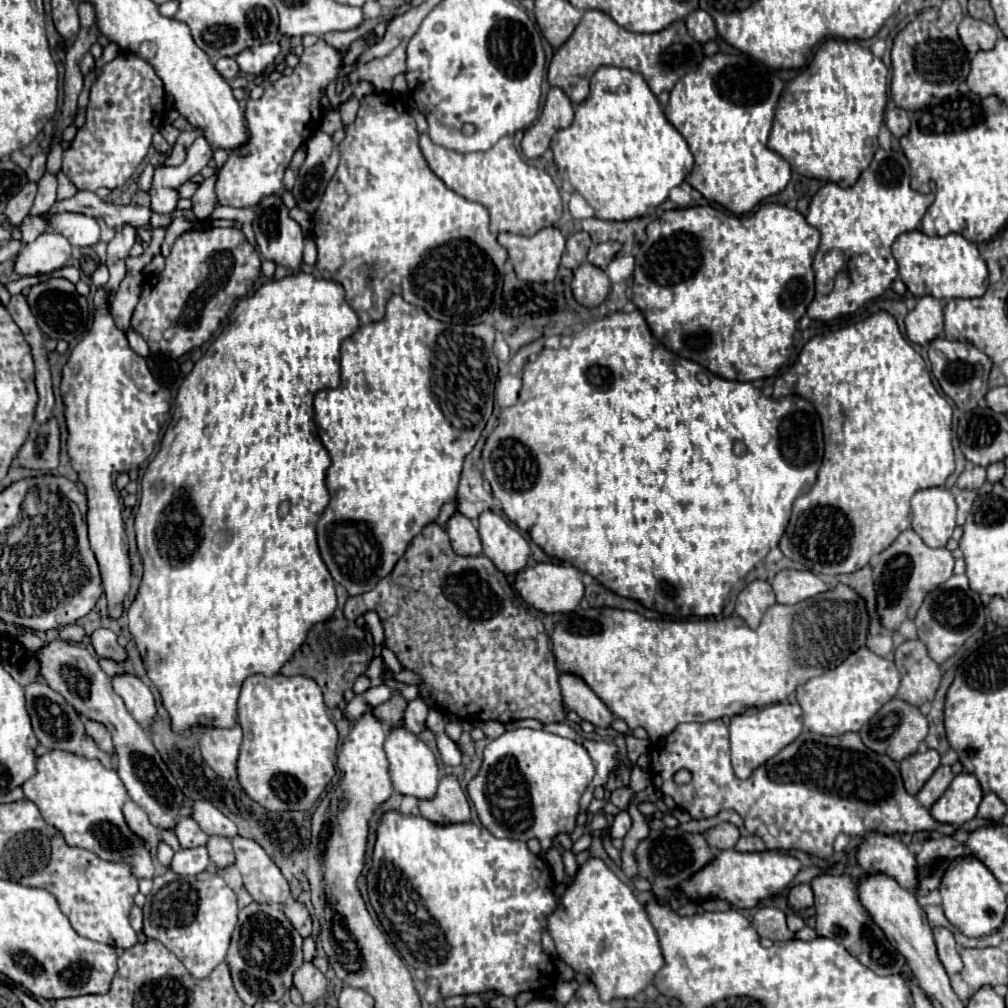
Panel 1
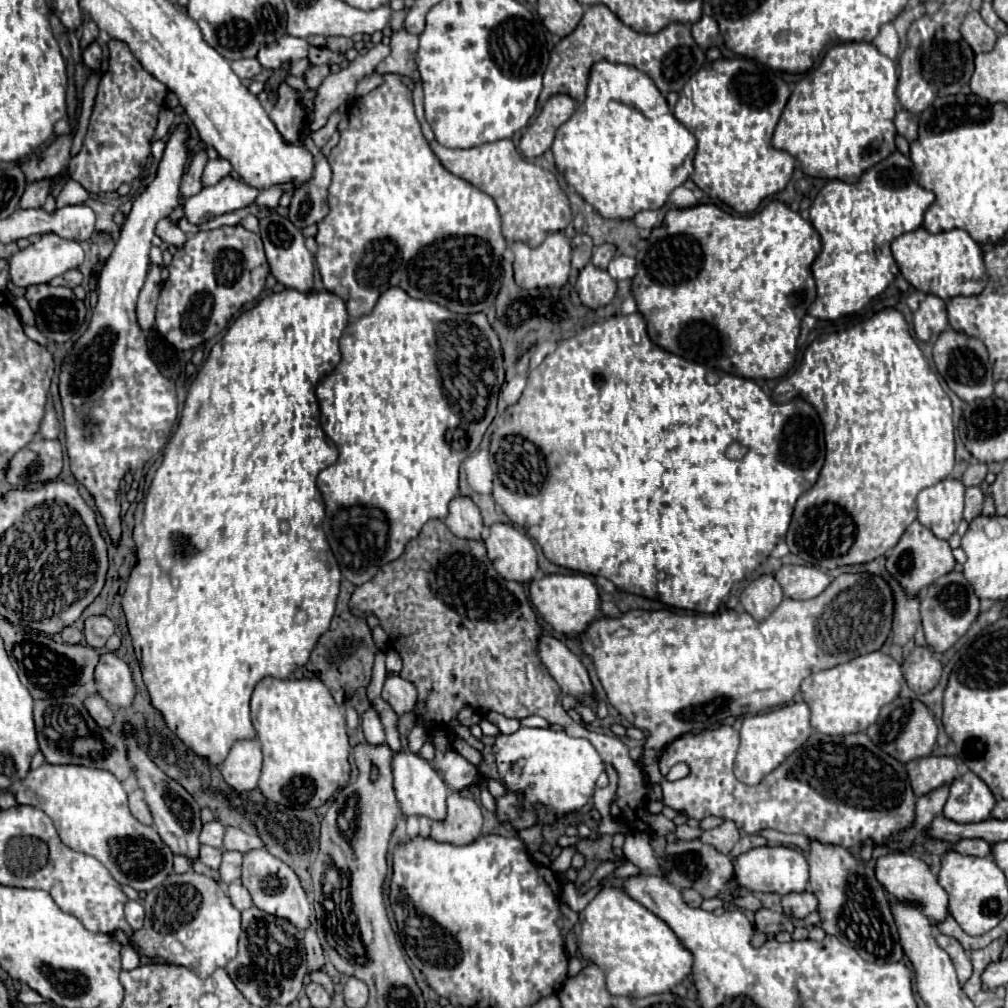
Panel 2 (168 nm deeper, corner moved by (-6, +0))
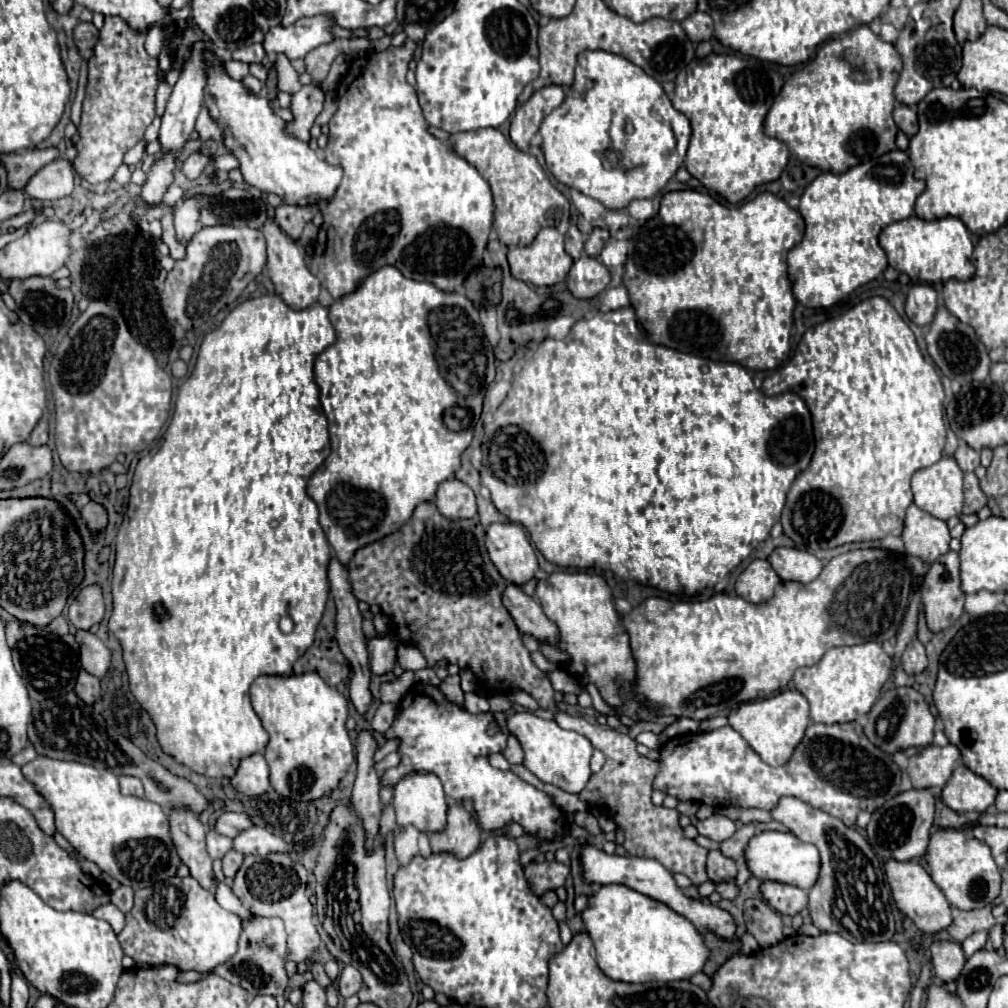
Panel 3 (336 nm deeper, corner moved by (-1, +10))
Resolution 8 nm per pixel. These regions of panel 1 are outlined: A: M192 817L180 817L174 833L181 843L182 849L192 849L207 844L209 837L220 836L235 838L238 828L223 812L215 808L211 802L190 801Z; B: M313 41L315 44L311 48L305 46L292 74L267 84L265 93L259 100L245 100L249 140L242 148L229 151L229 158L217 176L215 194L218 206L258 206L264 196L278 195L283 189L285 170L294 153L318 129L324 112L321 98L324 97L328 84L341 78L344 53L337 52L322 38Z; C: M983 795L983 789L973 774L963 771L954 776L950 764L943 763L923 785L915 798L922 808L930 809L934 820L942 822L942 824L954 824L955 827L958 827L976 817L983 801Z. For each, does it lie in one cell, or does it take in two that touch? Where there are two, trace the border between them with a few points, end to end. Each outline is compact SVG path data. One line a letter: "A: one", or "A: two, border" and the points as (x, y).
A: two, border (192, 816), (194, 821), (210, 836)
B: one
C: two, border (954, 776), (943, 793), (930, 809)

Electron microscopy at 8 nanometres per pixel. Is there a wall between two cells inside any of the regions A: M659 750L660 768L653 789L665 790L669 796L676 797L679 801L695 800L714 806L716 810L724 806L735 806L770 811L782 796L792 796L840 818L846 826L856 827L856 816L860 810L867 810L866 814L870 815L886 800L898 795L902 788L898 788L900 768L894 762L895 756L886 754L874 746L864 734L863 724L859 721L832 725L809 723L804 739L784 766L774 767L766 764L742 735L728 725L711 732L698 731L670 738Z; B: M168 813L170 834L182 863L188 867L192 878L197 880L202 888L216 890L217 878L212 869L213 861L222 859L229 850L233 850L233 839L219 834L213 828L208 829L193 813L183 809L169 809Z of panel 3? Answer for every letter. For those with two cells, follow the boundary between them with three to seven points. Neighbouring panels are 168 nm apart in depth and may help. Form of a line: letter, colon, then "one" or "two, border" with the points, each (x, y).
A: one
B: two, border (208, 829), (204, 840), (206, 851), (213, 860)

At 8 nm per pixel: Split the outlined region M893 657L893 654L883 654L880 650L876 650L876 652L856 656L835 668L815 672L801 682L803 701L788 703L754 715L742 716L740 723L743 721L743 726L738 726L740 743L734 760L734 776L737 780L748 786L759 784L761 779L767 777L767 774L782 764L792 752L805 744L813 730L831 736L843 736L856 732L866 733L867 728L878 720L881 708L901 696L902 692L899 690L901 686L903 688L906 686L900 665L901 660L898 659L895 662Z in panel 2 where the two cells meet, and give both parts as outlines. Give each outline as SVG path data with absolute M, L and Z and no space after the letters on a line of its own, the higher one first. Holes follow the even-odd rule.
M876 650L804 678L801 694L810 709L812 729L831 736L866 733L867 728L878 720L881 708L901 696L899 690L901 686L906 686L901 660L895 662L893 657L893 654L883 654Z
M797 701L754 715L744 715L738 726L740 743L734 760L734 776L748 786L754 786L782 764L792 752L805 744L813 729L810 724L810 709L806 702Z

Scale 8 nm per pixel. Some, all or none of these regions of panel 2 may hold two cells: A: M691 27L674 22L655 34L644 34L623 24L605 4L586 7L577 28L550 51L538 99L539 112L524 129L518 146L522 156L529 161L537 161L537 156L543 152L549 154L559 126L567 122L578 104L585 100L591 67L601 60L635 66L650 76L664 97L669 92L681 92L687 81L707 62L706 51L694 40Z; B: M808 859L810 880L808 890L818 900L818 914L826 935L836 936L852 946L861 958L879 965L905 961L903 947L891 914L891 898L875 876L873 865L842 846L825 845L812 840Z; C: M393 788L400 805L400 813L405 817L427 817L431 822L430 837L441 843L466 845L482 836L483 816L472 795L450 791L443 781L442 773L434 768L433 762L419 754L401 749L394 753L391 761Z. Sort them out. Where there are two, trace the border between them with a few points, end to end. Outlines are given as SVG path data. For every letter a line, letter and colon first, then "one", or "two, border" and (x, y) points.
A: two, border (540, 104), (554, 93), (566, 93), (577, 105)
B: one
C: two, border (450, 791), (445, 799), (445, 814), (441, 819), (434, 819), (432, 821)

